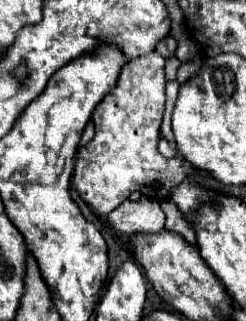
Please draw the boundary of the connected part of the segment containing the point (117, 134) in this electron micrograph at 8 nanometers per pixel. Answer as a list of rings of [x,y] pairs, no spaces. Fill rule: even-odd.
[[[156,52],[128,60],[120,70],[116,86],[92,112],[94,138],[80,148],[72,182],[82,200],[102,216],[118,208],[132,192],[140,192],[158,202],[166,200],[172,196],[174,188],[190,176],[190,172],[182,168],[184,160],[168,160],[158,152],[160,120],[166,100],[164,64],[166,60]]]

